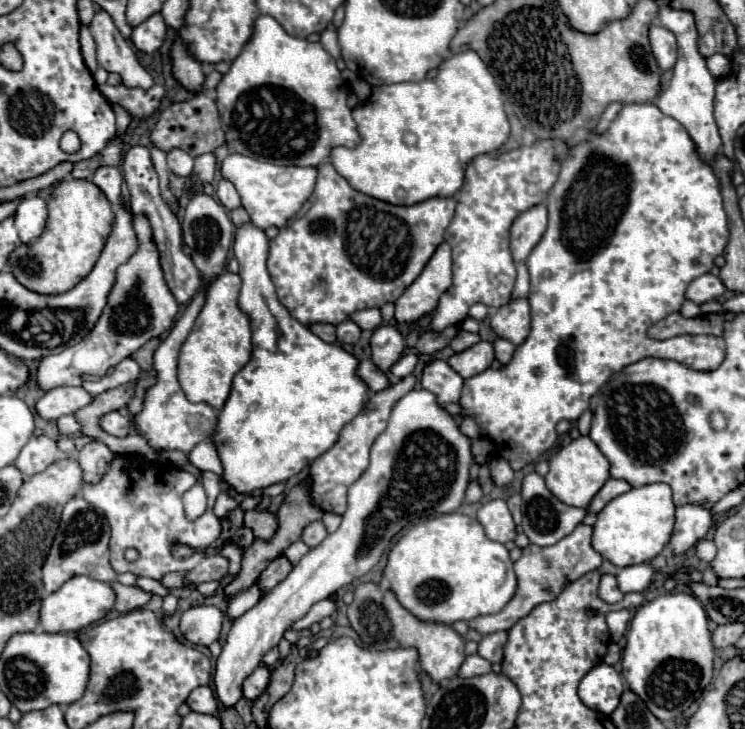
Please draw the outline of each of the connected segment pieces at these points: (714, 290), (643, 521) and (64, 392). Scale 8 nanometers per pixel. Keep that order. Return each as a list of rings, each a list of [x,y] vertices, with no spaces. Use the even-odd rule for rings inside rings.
[[[702,274],[700,278],[696,278],[688,290],[686,290],[686,298],[696,302],[696,304],[704,304],[710,302],[718,296],[722,296],[726,292],[726,286],[722,284],[722,280],[714,274]]]
[[[656,482],[632,488],[630,492],[610,500],[604,506],[604,510],[598,514],[598,520],[594,524],[592,546],[606,560],[610,560],[620,568],[632,564],[644,564],[656,558],[670,542],[676,518],[674,512],[676,506],[672,502],[672,488],[668,484]]]
[[[58,386],[48,390],[36,404],[36,410],[46,420],[58,420],[64,414],[74,414],[82,406],[94,400],[92,394],[82,390],[82,386]]]

